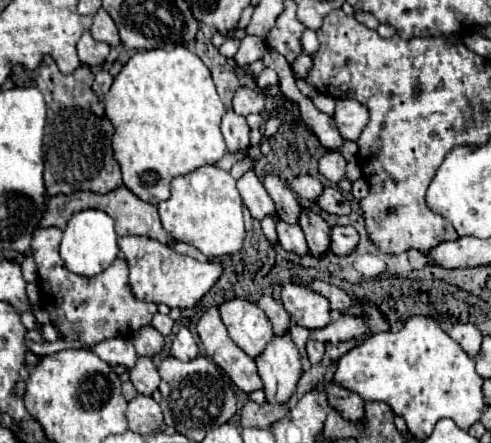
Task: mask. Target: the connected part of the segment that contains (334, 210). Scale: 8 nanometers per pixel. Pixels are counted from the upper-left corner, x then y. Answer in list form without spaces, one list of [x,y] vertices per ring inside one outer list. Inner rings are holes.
[[[324,187],[316,205],[332,215],[348,215],[350,213],[348,197],[344,197],[344,193],[340,189],[334,189],[334,187]]]

